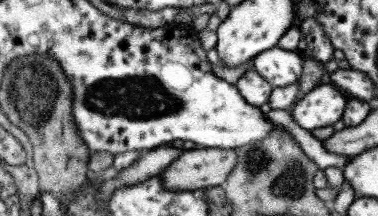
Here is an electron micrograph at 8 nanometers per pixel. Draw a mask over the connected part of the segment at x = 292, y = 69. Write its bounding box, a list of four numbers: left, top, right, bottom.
[251,46,302,88]

